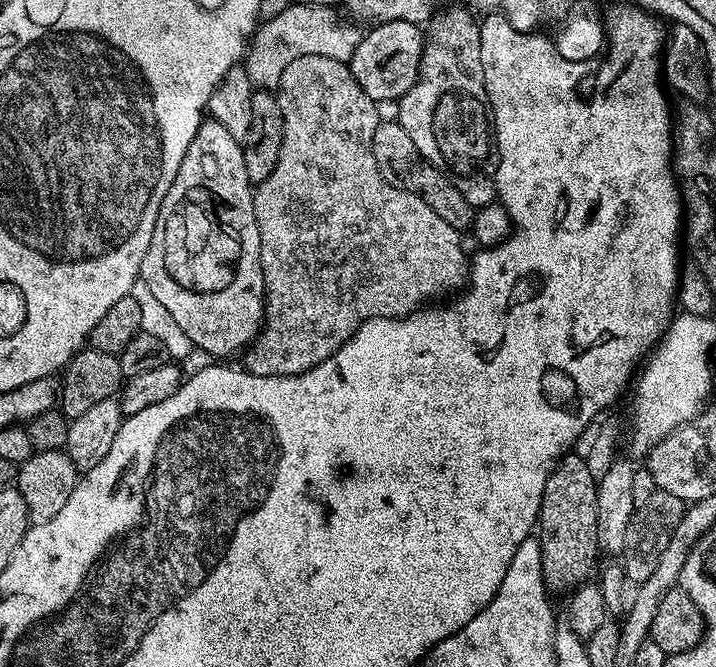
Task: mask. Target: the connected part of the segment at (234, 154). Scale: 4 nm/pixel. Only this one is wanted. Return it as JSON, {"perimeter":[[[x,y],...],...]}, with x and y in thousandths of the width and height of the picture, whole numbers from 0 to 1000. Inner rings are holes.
{"perimeter":[[[288,177],[277,189],[277,201],[271,201],[271,213],[260,225],[260,237],[254,237],[254,249],[249,249],[249,261],[243,261],[243,273],[237,273],[237,285],[232,285],[232,297],[226,297],[226,309],[221,315],[221,333],[215,339],[215,357],[209,357],[209,370],[204,375],[204,387],[198,387],[196,418],[209,429],[211,439],[221,447],[221,453],[232,459],[232,466],[249,483],[256,501],[264,507],[270,523],[281,525],[291,537],[318,537],[339,529],[346,517],[358,508],[369,483],[369,412],[363,397],[363,352],[360,333],[355,321],[355,279],[346,270],[341,247],[341,223],[337,211],[330,210],[310,183]]]}

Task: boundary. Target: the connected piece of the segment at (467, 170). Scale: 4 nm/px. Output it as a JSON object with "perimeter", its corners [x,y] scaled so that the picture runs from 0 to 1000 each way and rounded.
{"perimeter":[[[652,9],[626,12],[622,18],[610,16],[595,37],[592,48],[592,73],[584,117],[573,135],[556,151],[559,163],[550,168],[559,181],[561,195],[573,201],[582,229],[592,234],[599,247],[617,259],[640,283],[640,291],[656,303],[659,313],[670,313],[694,298],[693,241],[690,226],[690,187],[687,160],[682,156],[679,117],[673,99],[673,63],[670,61],[670,36],[663,30],[661,13]]]}

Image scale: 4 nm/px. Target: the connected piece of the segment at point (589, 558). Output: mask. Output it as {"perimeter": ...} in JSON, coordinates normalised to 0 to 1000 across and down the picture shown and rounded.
{"perimeter":[[[789,681],[777,696],[757,741],[751,808],[757,825],[760,874],[772,889],[797,889],[823,868],[834,850],[835,813],[835,724],[834,709],[824,705],[814,682]]]}

